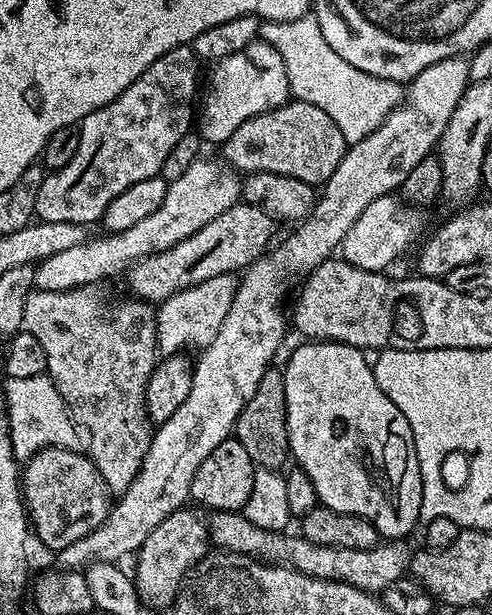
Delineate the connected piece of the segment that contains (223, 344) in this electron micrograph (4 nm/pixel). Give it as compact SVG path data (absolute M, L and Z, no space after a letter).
M464 56L443 59L424 69L418 77L414 77L408 82L404 101L395 111L391 111L384 123L359 143L346 148L343 159L339 159L339 167L335 167L335 175L331 175L331 179L327 179L320 190L319 200L314 204L312 213L294 228L297 230L290 237L283 238L281 242L278 240L244 270L237 294L227 311L227 319L223 319L219 327L219 335L211 339L208 347L200 350L198 357L201 358L193 365L191 391L187 391L187 399L179 403L171 419L156 426L153 442L149 445L137 478L133 480L131 487L127 487L125 493L116 498L115 504L110 508L109 518L93 533L88 533L83 539L60 550L60 564L64 568L81 571L94 561L120 562L119 559L124 553L136 554L147 535L151 535L151 531L155 531L155 527L159 527L159 523L163 523L167 515L171 515L176 509L186 508L190 500L191 479L195 479L199 463L203 463L203 459L207 459L207 455L211 455L211 451L215 451L219 443L234 436L237 420L245 402L251 399L251 395L255 395L259 379L263 379L266 369L274 364L273 356L285 341L287 313L286 310L285 313L281 310L281 304L284 303L289 288L291 293L295 283L308 277L311 271L315 271L315 267L330 260L340 250L341 240L347 235L347 231L351 231L351 223L355 223L355 219L363 215L367 203L375 203L375 199L390 196L394 191L400 190L403 179L407 179L407 174L415 168L415 163L419 163L436 150L437 142L447 127L447 119L451 119L451 111L455 111L455 103L459 103L469 83L469 61Z

